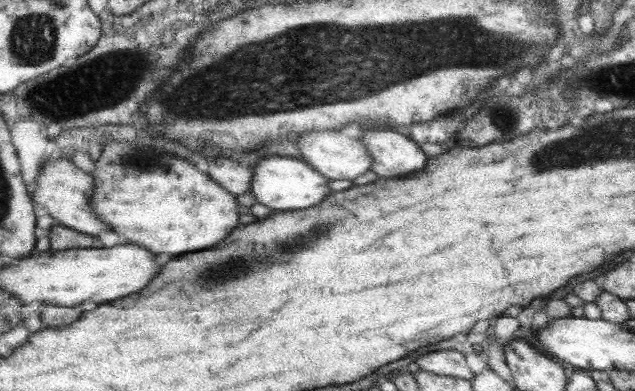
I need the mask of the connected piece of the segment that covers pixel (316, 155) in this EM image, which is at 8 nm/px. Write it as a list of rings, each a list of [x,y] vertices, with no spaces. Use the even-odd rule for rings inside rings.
[[[347,125],[340,129],[304,132],[296,140],[300,158],[306,161],[316,172],[323,173],[329,180],[354,180],[356,176],[370,171],[371,156],[364,147],[360,134],[364,130],[358,125]]]

